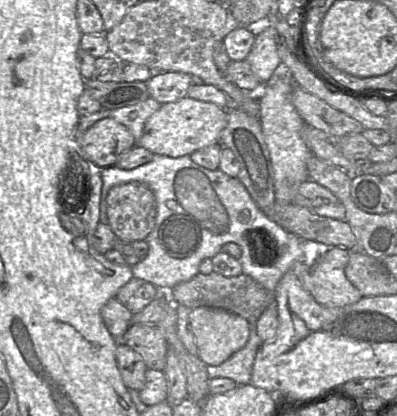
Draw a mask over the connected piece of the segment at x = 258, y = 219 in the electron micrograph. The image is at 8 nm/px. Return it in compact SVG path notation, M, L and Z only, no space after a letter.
M154 154L153 159L133 169L122 169L110 166L101 168L102 190L100 202L100 222L108 225L107 196L110 189L116 185L129 182L146 184L154 193L156 200L155 226L145 241L148 253L139 263L131 266L133 277L152 283L162 291L170 291L181 282L192 279L199 273L200 263L207 258L212 259L221 252L226 243L235 243L241 249L239 262L242 274L248 275L270 293L274 293L283 275L296 265L310 265L321 254L331 247L318 241L307 240L286 231L274 220L269 218L254 202L250 194L236 177L230 177L224 172L206 169L194 163L189 156L172 158Z

